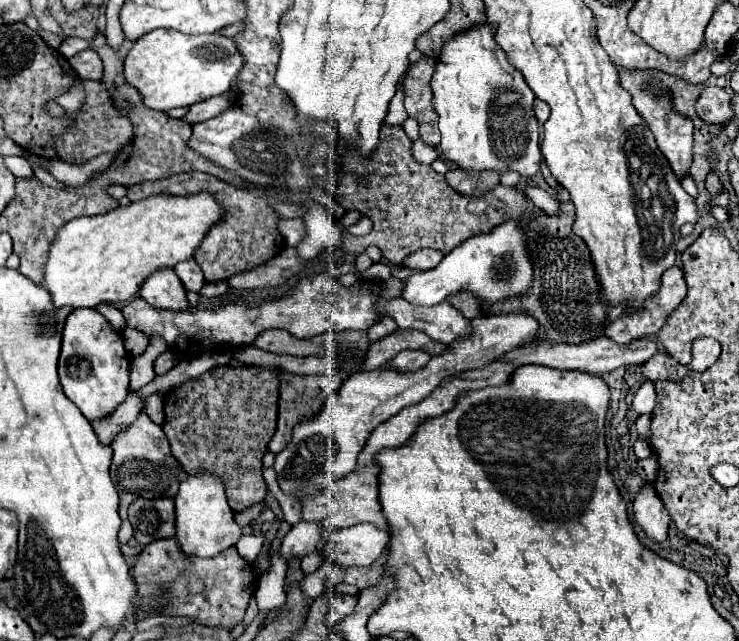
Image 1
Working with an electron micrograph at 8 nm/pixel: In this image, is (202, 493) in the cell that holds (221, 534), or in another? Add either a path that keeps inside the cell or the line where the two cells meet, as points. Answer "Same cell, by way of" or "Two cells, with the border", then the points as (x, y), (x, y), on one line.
Same cell, by way of (211, 512)

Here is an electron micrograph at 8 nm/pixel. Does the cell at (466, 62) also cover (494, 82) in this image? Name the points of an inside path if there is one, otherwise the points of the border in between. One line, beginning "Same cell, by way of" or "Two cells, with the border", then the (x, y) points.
Same cell, by way of (483, 69)

